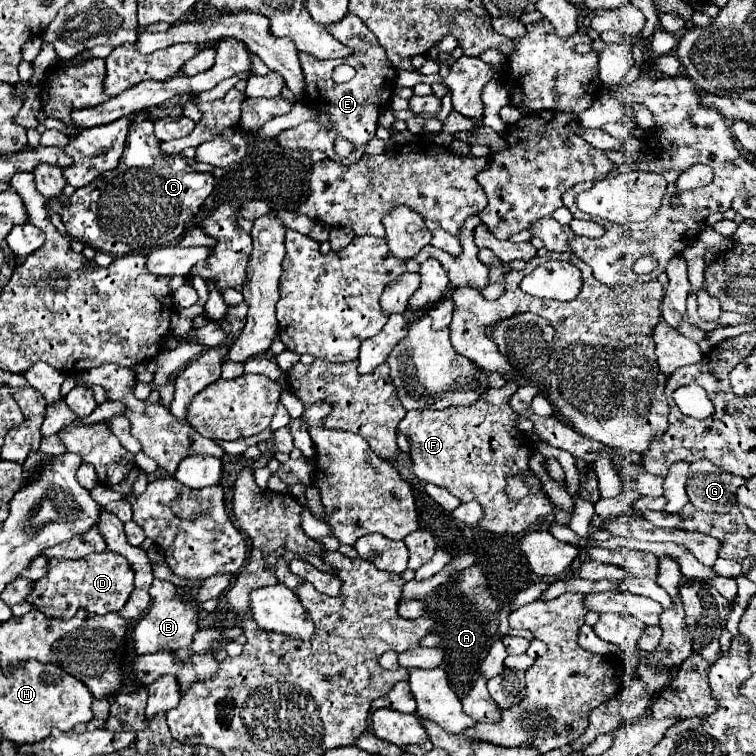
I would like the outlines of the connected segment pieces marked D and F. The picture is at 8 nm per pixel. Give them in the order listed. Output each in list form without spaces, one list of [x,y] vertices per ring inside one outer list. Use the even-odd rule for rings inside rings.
[[[107,550],[101,554],[89,554],[87,558],[79,560],[51,558],[47,574],[35,582],[31,596],[27,596],[27,602],[33,602],[37,610],[49,614],[49,618],[67,620],[79,608],[93,614],[119,612],[125,606],[131,590],[133,568],[125,562],[125,558],[119,558],[119,554]]]
[[[507,382],[501,388],[489,388],[481,394],[481,398],[469,406],[449,406],[445,410],[411,410],[405,414],[405,418],[399,422],[399,430],[407,436],[411,444],[411,462],[413,462],[413,474],[429,484],[441,486],[449,490],[453,496],[457,496],[461,502],[475,500],[481,504],[485,518],[479,522],[481,528],[491,530],[495,534],[518,534],[525,531],[539,518],[552,512],[553,505],[547,500],[545,494],[541,494],[539,480],[529,472],[529,452],[533,446],[525,440],[523,432],[515,426],[515,412],[509,406],[509,398],[515,394],[517,382]],[[507,474],[527,474],[531,482],[535,482],[535,494],[529,494],[523,502],[511,504],[507,496],[503,494],[503,478]]]

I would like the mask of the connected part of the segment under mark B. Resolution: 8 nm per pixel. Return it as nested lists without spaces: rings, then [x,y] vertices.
[[[154,579],[149,590],[151,608],[133,628],[133,648],[137,654],[155,654],[159,650],[179,650],[193,644],[193,634],[197,632],[197,606],[191,600],[185,600],[183,594],[167,580]]]

